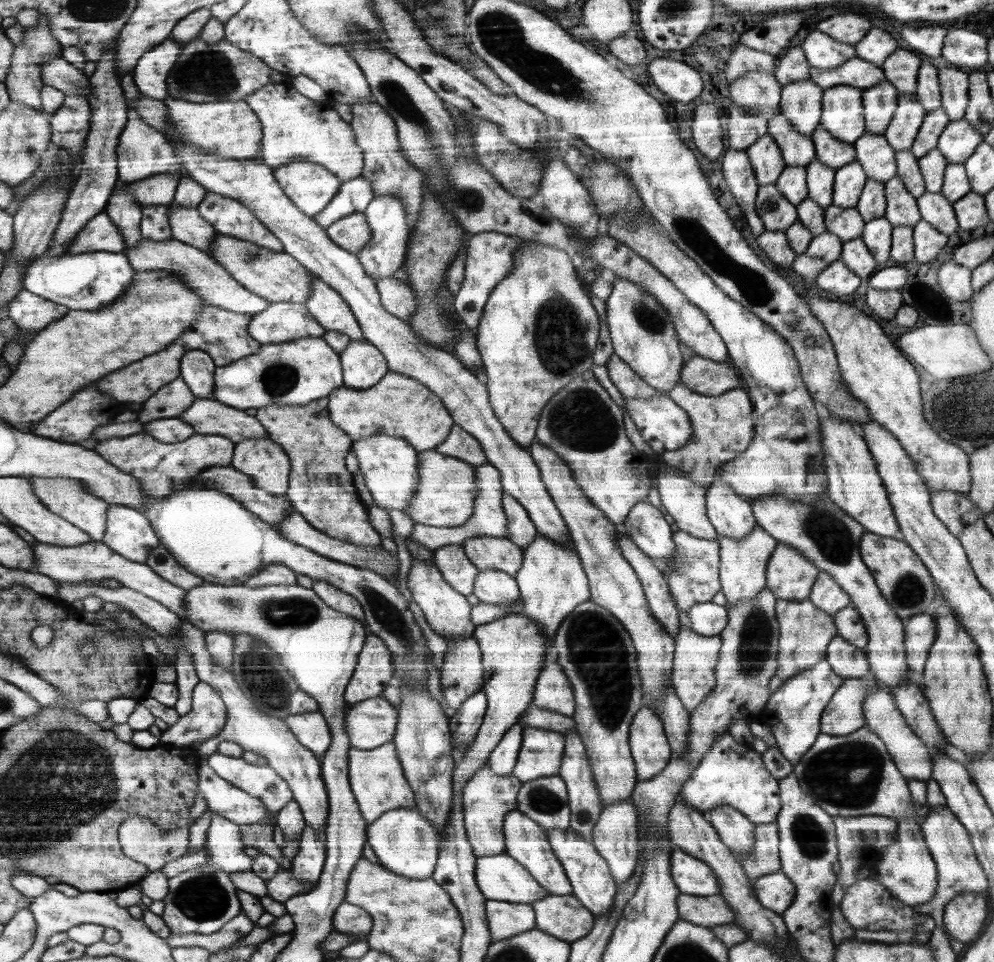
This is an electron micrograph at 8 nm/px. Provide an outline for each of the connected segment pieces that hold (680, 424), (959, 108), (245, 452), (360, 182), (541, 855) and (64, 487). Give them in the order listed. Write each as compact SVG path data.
M654 396L654 398L626 398L624 397L624 410L636 424L638 432L651 449L656 453L682 448L694 436L694 424L691 417L678 403L674 403L669 396Z
M941 68L938 74L942 108L950 121L964 119L968 104L969 70Z
M270 437L252 438L252 440L235 443L231 466L243 474L250 475L257 487L262 487L268 494L287 495L291 488L292 462L287 451Z
M360 175L351 181L343 182L335 198L323 212L314 216L314 219L320 226L327 228L349 214L363 213L374 196L370 181Z
M518 809L512 811L504 822L504 835L506 836L506 854L522 863L531 872L532 878L548 889L551 895L567 895L574 892L574 887L567 878L567 872L564 871L563 863L548 842L547 831L534 819L530 819Z
M30 478L34 484L34 493L48 510L59 514L63 519L86 531L92 540L100 541L107 528L107 509L111 504L104 502L99 496L90 491L84 481L72 478Z

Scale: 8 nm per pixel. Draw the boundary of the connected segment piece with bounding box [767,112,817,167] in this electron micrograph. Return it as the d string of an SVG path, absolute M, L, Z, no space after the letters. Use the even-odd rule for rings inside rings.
M780 112L767 122L767 134L778 142L786 166L806 167L817 158L815 143L811 136L798 134L792 125Z

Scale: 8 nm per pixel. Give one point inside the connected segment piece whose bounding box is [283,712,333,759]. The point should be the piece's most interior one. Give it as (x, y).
(311, 728)

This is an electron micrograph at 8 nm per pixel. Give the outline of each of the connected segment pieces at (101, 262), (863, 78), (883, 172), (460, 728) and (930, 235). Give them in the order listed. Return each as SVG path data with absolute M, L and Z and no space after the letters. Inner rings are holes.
M98 251L82 254L49 256L45 253L35 258L25 270L23 288L42 298L77 311L98 310L112 304L128 284L134 281L135 267L124 252Z
M852 58L833 69L811 67L811 80L820 88L829 89L833 86L848 85L859 89L867 89L879 82L886 81L884 72L876 64Z
M864 134L853 142L855 160L872 180L886 182L897 175L895 150L886 137L878 134Z
M483 689L472 694L451 716L452 734L456 747L468 747L476 738L487 711L487 696Z
M924 219L919 220L913 227L914 258L916 262L932 261L948 242L948 235L942 234Z

